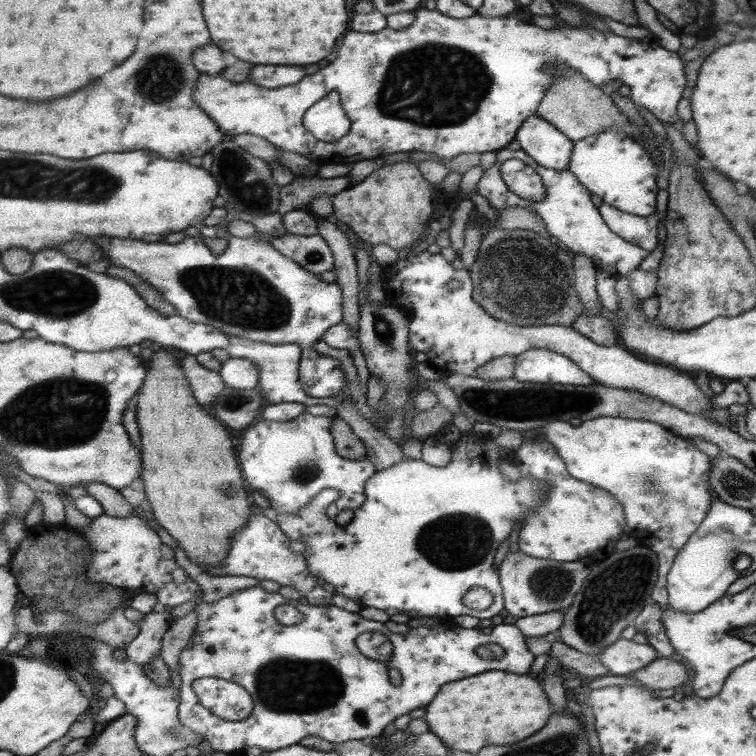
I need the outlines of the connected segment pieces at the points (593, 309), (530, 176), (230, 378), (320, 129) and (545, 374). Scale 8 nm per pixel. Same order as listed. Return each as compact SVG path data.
M574 253L573 270L575 272L575 289L578 298L585 306L587 316L596 316L599 312L600 298L596 292L596 271L592 259L586 255Z
M510 158L504 162L502 173L512 193L534 202L544 199L545 191L539 174L522 160Z
M231 356L228 362L223 363L221 374L229 388L260 389L260 367L258 367L258 363L248 357Z
M339 93L330 94L324 102L314 106L308 112L305 123L320 140L329 143L340 142L353 128L352 119L342 106L342 96Z
M539 348L517 355L515 378L520 382L570 384L572 386L598 384L566 355Z

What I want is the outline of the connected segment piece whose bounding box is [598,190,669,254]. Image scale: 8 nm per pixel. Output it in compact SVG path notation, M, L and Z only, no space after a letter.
M659 190L657 212L651 216L640 217L633 213L622 213L605 203L598 211L612 232L650 254L658 245L658 223L665 218L668 196L667 190Z

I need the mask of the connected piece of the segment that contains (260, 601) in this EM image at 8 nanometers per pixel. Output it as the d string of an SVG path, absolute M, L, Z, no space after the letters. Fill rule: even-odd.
M248 588L230 593L214 603L202 601L196 606L200 623L192 637L192 645L183 651L181 657L181 720L185 722L185 726L206 735L216 747L216 751L236 754L242 753L250 746L258 746L265 752L274 752L299 744L308 736L320 736L336 744L346 743L349 740L371 741L392 730L394 721L400 716L409 715L413 710L432 704L434 698L442 691L442 686L448 682L476 676L488 670L526 674L535 660L526 647L526 636L513 624L502 623L490 630L464 627L432 630L420 626L400 634L388 628L384 622L366 620L364 616L348 612L338 606L334 606L332 612L332 608L328 610L328 608L318 608L314 604L302 604L300 600L292 600L292 606L302 610L306 618L302 624L290 628L290 625L280 624L280 620L274 616L274 610L282 604L290 604L290 600L280 592L274 594L264 588ZM375 630L390 636L390 640L394 643L395 653L392 662L374 660L360 652L356 644L358 636ZM486 644L495 644L502 649L502 658L494 660L482 658L478 654L478 648ZM391 668L396 668L402 673L403 682L400 686L390 682ZM204 677L224 678L244 686L253 695L255 712L239 722L216 716L200 702L194 690L194 682Z

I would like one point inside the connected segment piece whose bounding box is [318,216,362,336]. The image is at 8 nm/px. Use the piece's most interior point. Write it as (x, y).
(347, 267)

